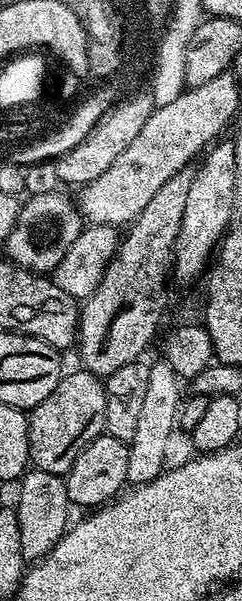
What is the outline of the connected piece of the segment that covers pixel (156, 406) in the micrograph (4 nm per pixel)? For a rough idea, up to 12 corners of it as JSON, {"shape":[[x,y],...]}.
{"shape":[[150,366],[138,430],[128,444],[128,484],[165,471],[180,419],[180,378]]}

